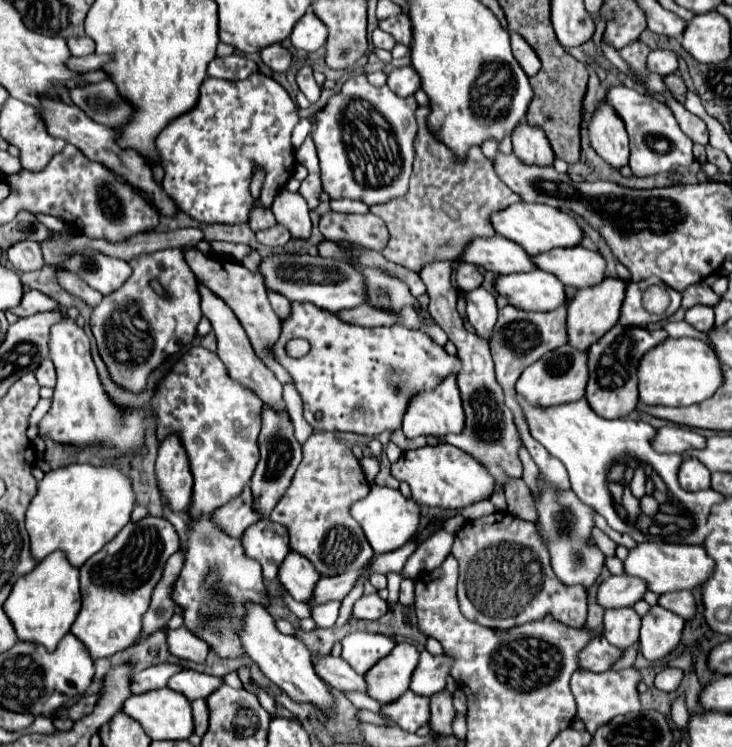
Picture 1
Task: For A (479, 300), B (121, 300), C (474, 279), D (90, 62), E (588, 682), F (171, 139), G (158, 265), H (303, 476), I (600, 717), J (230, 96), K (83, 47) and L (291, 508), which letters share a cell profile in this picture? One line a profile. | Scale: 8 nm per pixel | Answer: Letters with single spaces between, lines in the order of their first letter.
A
B G
C
D
E I
F J
H L
K

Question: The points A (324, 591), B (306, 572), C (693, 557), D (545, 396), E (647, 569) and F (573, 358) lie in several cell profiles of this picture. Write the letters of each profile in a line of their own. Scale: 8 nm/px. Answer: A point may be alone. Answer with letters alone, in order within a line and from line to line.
A
B
C E
D F

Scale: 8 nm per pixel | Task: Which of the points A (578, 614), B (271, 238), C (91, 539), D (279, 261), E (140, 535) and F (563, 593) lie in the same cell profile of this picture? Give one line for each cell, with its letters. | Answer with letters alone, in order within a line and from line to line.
A F
B
C
D
E

